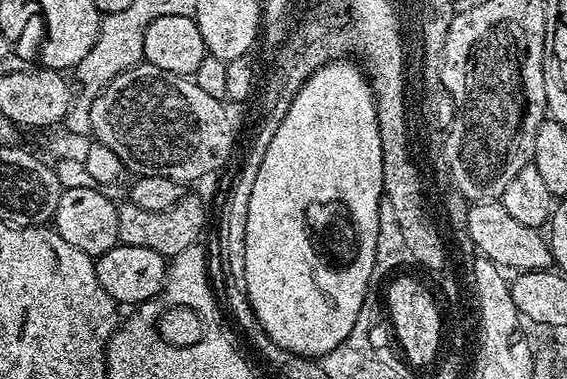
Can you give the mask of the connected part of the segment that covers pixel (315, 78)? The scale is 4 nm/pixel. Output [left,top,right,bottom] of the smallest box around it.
[241,61,384,357]

